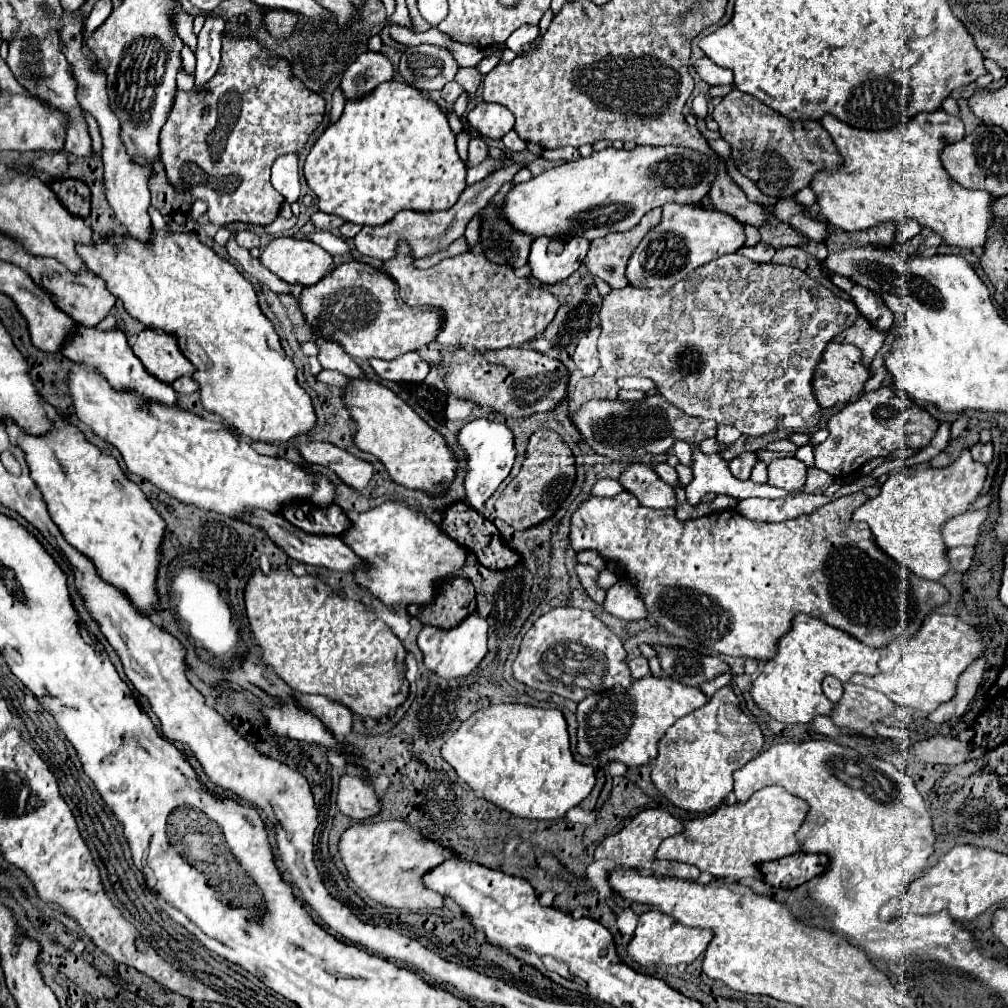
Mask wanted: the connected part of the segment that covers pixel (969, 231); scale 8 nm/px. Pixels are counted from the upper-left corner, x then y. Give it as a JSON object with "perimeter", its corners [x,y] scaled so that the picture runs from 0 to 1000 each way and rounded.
{"perimeter":[[[935,109],[923,111],[923,113],[911,113],[909,117],[901,119],[897,125],[881,127],[881,129],[855,129],[855,127],[843,127],[843,123],[835,123],[829,115],[815,115],[815,125],[823,131],[831,153],[835,155],[835,165],[829,171],[810,171],[808,179],[804,181],[806,190],[810,192],[810,204],[812,212],[827,222],[829,226],[835,226],[839,230],[847,228],[859,228],[869,224],[871,220],[879,218],[897,218],[907,216],[913,220],[913,224],[921,224],[927,230],[935,234],[938,242],[952,244],[952,246],[968,246],[976,244],[978,240],[978,228],[984,222],[984,210],[982,210],[982,192],[976,188],[960,188],[952,185],[948,179],[944,179],[931,153],[937,145],[946,143],[956,137],[956,123],[952,117],[942,115]]]}

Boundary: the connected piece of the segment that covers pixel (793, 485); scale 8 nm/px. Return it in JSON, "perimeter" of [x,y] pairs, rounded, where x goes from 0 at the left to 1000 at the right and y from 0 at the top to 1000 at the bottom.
{"perimeter":[[[788,452],[770,454],[762,460],[762,480],[778,486],[796,484],[800,478],[800,460]]]}

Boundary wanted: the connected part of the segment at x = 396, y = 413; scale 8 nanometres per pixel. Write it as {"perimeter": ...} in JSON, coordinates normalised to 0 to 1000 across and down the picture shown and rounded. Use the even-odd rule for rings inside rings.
{"perimeter":[[[359,373],[359,377],[347,377],[343,381],[339,399],[353,419],[351,440],[361,448],[371,450],[383,462],[393,480],[423,488],[437,488],[448,478],[452,458],[444,448],[440,435],[387,385]]]}

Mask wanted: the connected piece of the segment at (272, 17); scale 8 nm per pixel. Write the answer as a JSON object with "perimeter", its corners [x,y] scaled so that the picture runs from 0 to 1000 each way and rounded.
{"perimeter":[[[270,8],[266,14],[264,14],[264,28],[268,30],[270,36],[286,36],[290,30],[292,30],[292,20],[288,16],[288,12],[284,10],[276,10],[276,8]]]}

